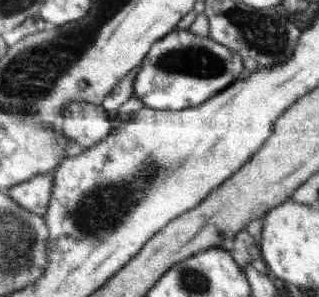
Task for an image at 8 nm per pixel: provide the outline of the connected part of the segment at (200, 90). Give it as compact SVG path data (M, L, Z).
M176 28L158 39L140 64L139 72L132 84L133 97L140 99L143 105L150 109L170 111L201 105L201 103L204 103L212 96L218 95L222 90L238 80L243 69L243 61L239 53L232 51L225 45L216 43L208 36L195 36L188 29L177 30Z

